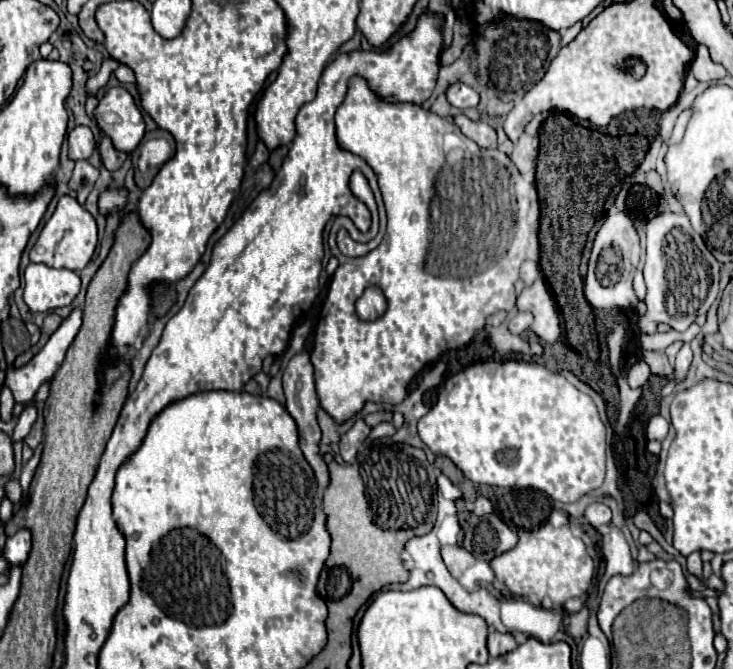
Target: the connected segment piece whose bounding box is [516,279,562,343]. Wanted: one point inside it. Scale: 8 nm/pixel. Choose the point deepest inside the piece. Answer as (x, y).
(536, 298)

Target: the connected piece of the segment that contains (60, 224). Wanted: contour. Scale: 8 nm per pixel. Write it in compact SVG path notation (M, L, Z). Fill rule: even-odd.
M70 195L60 197L58 207L50 221L44 225L36 245L30 251L30 261L32 263L44 263L48 267L58 267L58 269L72 269L80 271L88 265L96 249L96 221L94 217Z

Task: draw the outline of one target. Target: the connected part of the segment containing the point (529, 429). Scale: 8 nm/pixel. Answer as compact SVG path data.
M484 361L484 363L474 363L470 367L466 367L464 371L456 373L448 377L438 387L438 399L436 405L418 421L418 435L420 439L430 447L430 451L434 455L444 455L448 459L454 461L454 465L472 481L472 483L484 483L484 485L498 485L498 487L532 487L538 491L548 493L552 499L562 501L562 503L574 503L578 501L582 495L598 489L604 481L604 471L606 471L606 455L604 455L604 423L598 415L596 403L592 401L590 395L578 391L566 377L562 377L560 373L552 373L548 371L544 365L532 363L532 361Z

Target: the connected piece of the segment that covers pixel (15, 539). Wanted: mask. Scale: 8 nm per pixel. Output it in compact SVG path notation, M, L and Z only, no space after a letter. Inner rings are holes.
M20 529L16 535L8 537L6 541L6 559L14 565L22 565L24 559L28 559L30 551L30 531Z

